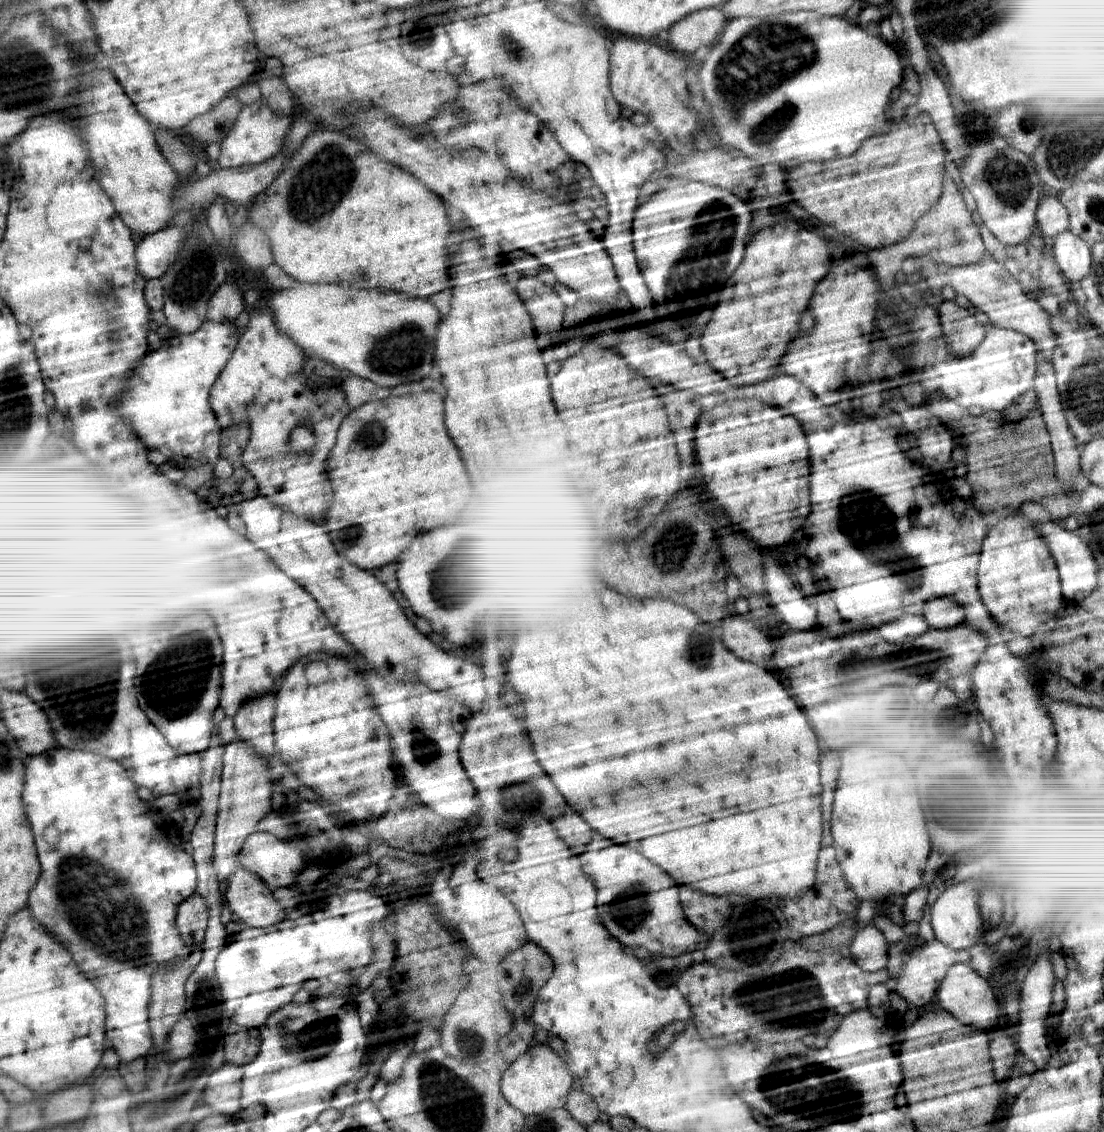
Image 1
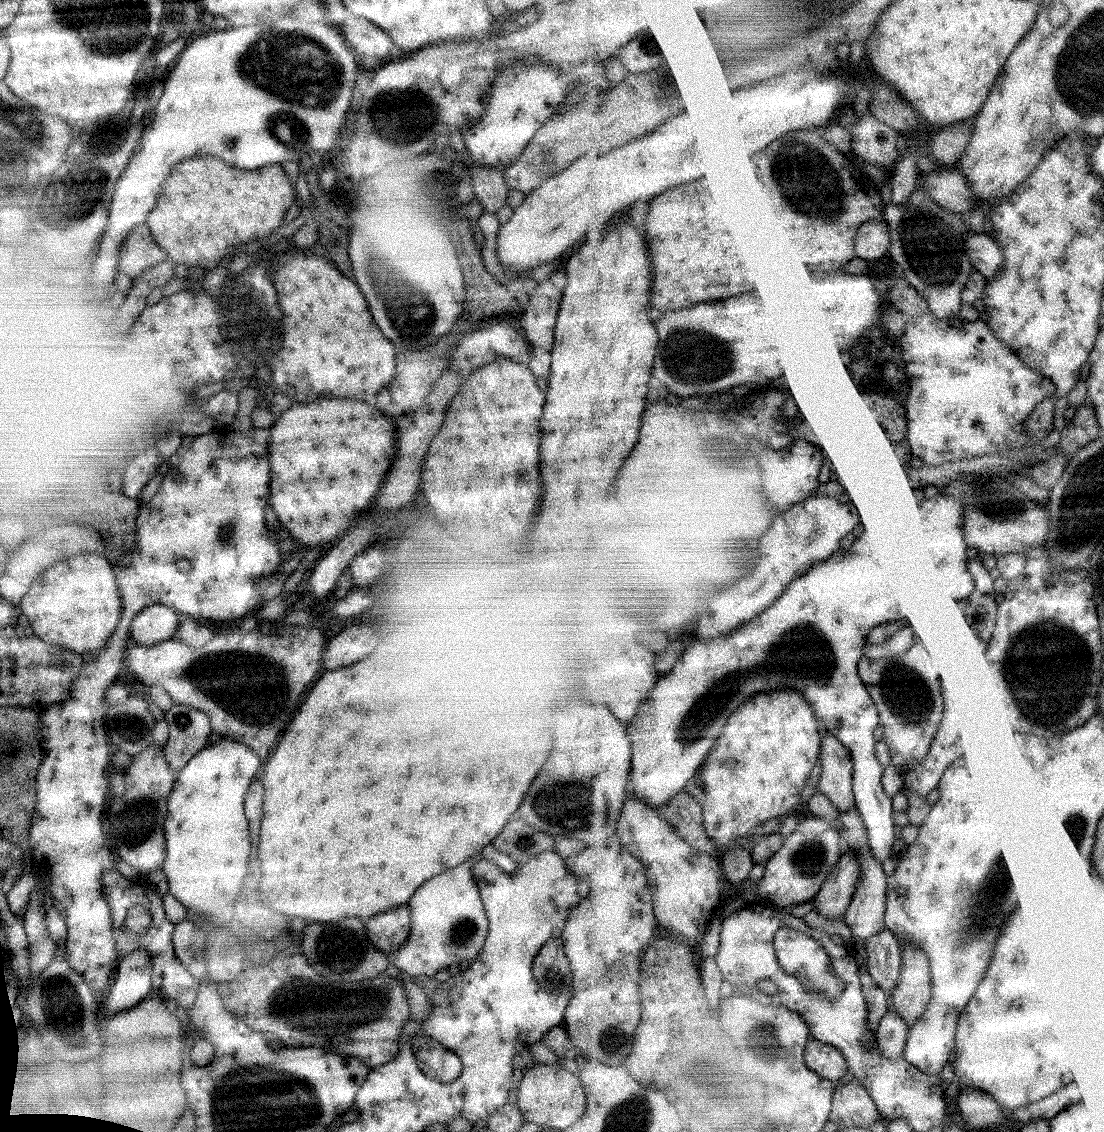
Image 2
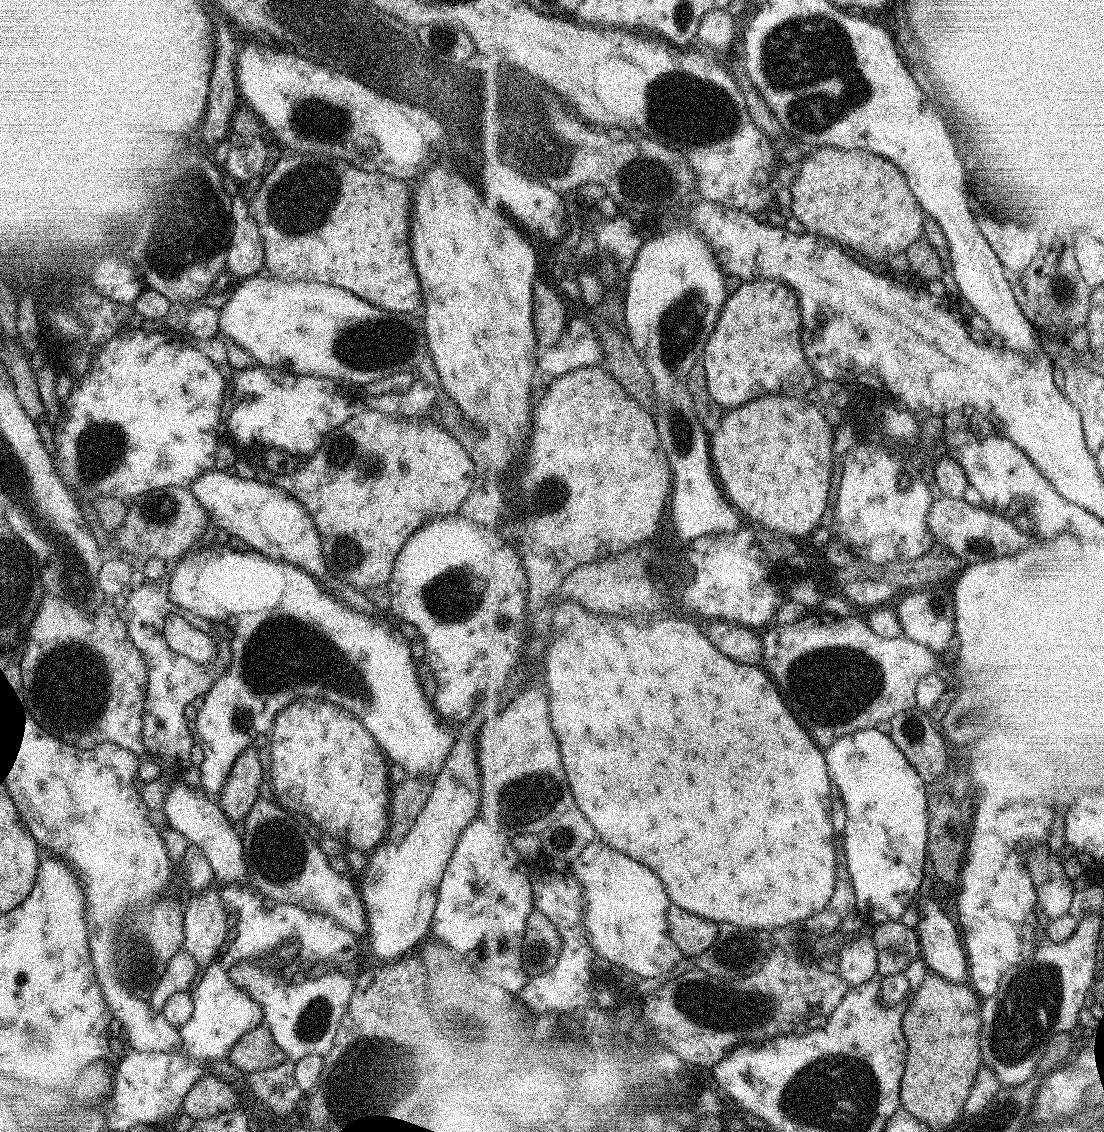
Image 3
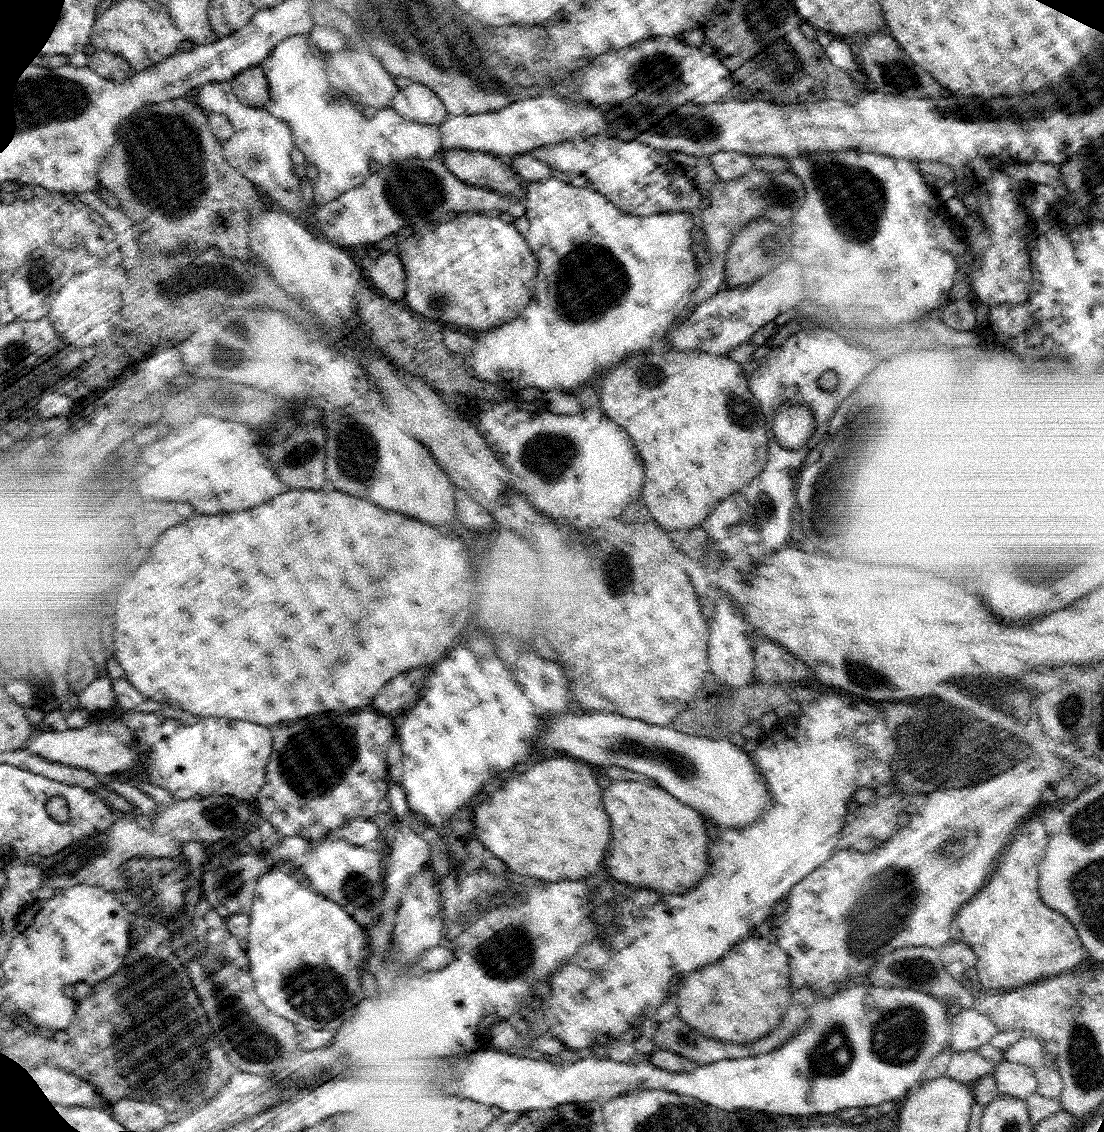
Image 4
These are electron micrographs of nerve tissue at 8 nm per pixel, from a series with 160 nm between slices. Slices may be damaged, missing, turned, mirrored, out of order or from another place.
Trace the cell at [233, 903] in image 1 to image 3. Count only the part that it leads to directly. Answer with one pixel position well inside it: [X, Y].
[188, 809]

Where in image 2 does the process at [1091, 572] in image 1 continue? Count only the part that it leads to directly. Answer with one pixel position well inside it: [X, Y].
[36, 552]

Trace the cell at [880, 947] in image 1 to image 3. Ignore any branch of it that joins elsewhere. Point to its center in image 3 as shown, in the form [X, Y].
[859, 963]

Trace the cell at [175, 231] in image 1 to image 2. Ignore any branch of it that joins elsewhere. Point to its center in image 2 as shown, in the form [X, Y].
[986, 256]

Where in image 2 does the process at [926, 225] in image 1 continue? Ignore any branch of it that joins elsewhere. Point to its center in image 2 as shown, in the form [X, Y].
[137, 252]

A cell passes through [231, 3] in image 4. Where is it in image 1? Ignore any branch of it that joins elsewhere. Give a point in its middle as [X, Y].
[222, 1093]

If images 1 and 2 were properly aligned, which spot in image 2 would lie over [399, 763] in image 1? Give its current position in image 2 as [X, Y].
[692, 768]

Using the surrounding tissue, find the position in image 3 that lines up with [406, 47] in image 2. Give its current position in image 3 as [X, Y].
[673, 37]

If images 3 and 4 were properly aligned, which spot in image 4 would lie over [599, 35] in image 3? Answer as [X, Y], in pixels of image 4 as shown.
[1007, 844]

